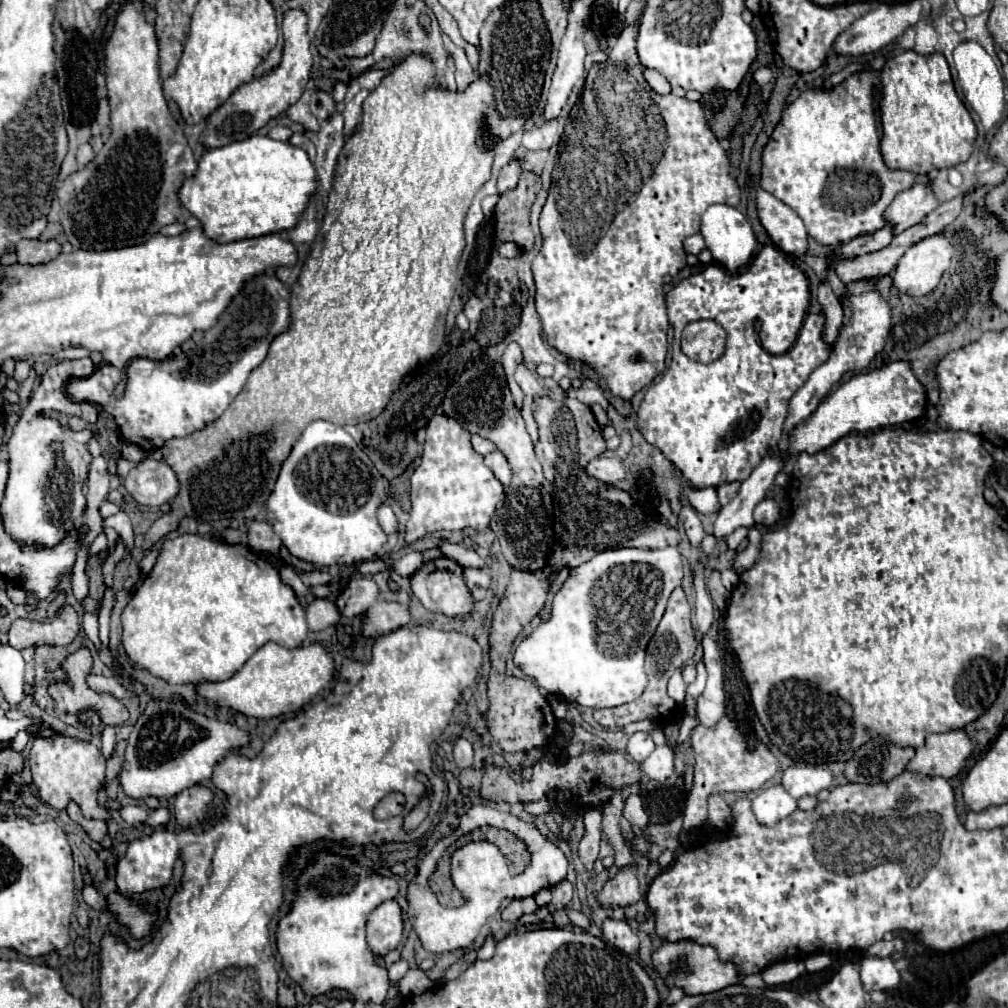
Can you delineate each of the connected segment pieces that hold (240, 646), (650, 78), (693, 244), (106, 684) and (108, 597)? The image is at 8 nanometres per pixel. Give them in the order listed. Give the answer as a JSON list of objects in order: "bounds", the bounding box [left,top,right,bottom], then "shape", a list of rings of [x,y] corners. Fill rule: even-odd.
[{"bounds":[122,535,308,683],"shape":[[[180,535],[176,539],[168,539],[162,543],[160,547],[160,553],[158,553],[158,559],[152,567],[152,571],[148,573],[148,577],[144,579],[144,583],[134,591],[130,603],[124,607],[122,611],[122,645],[124,645],[124,651],[126,655],[136,663],[140,665],[142,669],[150,671],[154,677],[160,677],[168,683],[200,683],[200,681],[224,681],[228,677],[232,677],[236,671],[242,669],[242,665],[252,657],[252,653],[274,641],[274,643],[280,643],[282,647],[286,649],[296,649],[304,643],[306,635],[308,635],[308,625],[306,625],[306,613],[304,609],[300,607],[298,599],[296,599],[296,593],[292,591],[292,587],[288,587],[282,579],[280,579],[280,573],[278,569],[264,557],[260,557],[258,553],[254,553],[248,545],[230,545],[230,543],[220,543],[220,541],[214,541],[214,539],[206,539],[206,537],[200,537],[200,535]]]},{"bounds":[644,69,670,95],"shape":[[[644,69],[644,79],[648,81],[648,85],[656,93],[662,93],[662,95],[670,93],[670,83],[666,81],[666,77],[660,71],[656,71],[656,69]]]},{"bounds":[684,233,706,255],"shape":[[[696,233],[696,235],[684,239],[684,251],[686,251],[686,253],[694,253],[694,255],[698,255],[704,247],[706,247],[706,243],[704,243],[704,239],[702,239],[700,233]]]},{"bounds":[88,675,134,699],"shape":[[[90,675],[88,677],[88,687],[96,693],[110,693],[114,695],[116,699],[122,699],[122,697],[128,697],[128,695],[134,695],[130,693],[128,689],[124,689],[114,677],[102,677],[102,675]]]},{"bounds":[97,588,114,647],"shape":[[[106,588],[104,597],[102,598],[101,606],[97,614],[99,622],[99,638],[103,647],[108,647],[109,644],[109,622],[114,603],[114,591],[111,588]]]}]

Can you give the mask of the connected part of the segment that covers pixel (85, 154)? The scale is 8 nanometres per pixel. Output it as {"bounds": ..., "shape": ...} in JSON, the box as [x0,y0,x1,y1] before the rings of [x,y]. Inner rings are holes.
{"bounds":[78,143,94,167],"shape":[[[82,143],[78,147],[78,167],[84,167],[86,163],[90,163],[94,159],[94,151],[90,147],[90,143]]]}

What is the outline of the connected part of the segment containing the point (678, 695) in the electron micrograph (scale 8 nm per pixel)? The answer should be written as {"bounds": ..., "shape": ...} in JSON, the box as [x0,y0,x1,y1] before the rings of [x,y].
{"bounds":[668,669,686,703],"shape":[[[676,669],[674,675],[672,675],[670,681],[668,681],[668,695],[670,695],[672,699],[676,699],[678,703],[682,703],[682,701],[684,701],[684,695],[686,695],[686,683],[684,683],[680,671],[682,671],[682,669]]]}

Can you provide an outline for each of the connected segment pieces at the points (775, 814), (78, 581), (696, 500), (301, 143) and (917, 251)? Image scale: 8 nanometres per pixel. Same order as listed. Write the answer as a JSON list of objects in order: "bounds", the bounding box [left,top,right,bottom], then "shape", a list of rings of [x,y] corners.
[{"bounds":[752,785,796,827],"shape":[[[782,785],[770,787],[752,799],[752,813],[760,825],[772,827],[776,821],[796,811],[796,799],[792,799]]]},{"bounds":[72,547,88,601],"shape":[[[80,547],[78,559],[76,559],[76,565],[74,565],[74,571],[72,571],[72,591],[74,591],[74,597],[78,601],[84,601],[88,597],[88,577],[84,573],[86,557],[88,557],[86,547]]]},{"bounds":[684,485,722,513],"shape":[[[684,485],[684,497],[700,513],[716,513],[722,507],[718,503],[716,489],[712,489],[712,487],[708,487],[708,489],[692,489],[690,485]]]},{"bounds":[290,131,316,159],"shape":[[[296,131],[296,133],[290,137],[290,143],[292,143],[292,145],[298,145],[298,147],[304,147],[304,149],[308,151],[310,159],[314,159],[314,155],[316,155],[316,147],[314,147],[314,143],[312,143],[304,133]]]},{"bounds":[892,235,954,297],"shape":[[[932,235],[912,245],[898,261],[892,281],[900,293],[922,297],[928,295],[950,267],[954,247],[944,235]]]}]

